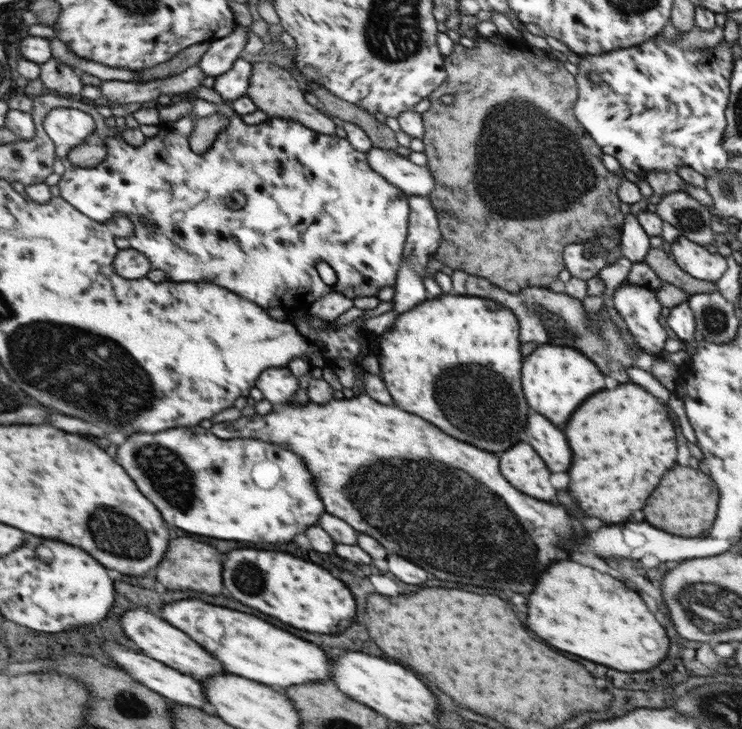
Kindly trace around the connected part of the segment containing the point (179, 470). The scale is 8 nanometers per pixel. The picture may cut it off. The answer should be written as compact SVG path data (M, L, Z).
M198 424L187 428L173 427L165 430L165 434L131 434L129 440L119 446L117 462L129 470L129 478L159 510L163 522L183 528L189 534L243 542L287 542L307 526L313 526L323 512L311 484L311 474L295 452L260 439L220 439Z

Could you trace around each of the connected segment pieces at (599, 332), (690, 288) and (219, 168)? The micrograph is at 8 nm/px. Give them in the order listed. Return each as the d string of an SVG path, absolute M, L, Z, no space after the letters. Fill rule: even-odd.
M453 271L450 276L452 294L473 295L495 299L501 306L508 307L516 315L520 322L521 342L534 342L537 345L571 346L577 350L585 350L597 366L601 366L601 372L605 376L615 378L617 382L623 382L623 368L633 366L632 361L637 357L637 350L643 352L637 342L627 345L621 338L620 332L606 314L602 307L598 312L589 314L585 312L585 302L581 298L574 298L567 294L555 294L546 287L529 287L512 293L502 290L488 279L472 276L465 271Z
M649 247L643 262L655 272L657 278L661 278L663 282L679 288L687 296L718 290L716 283L697 280L683 272L661 248Z
M193 98L191 100L191 114L189 116L181 116L173 122L160 122L158 124L159 131L153 137L147 137L141 146L134 148L129 146L129 142L119 135L103 137L105 146L107 146L107 158L101 164L94 167L83 168L78 161L73 158L74 150L81 148L93 136L97 134L96 119L93 115L87 114L81 108L61 107L51 110L47 119L45 119L45 130L48 135L56 142L56 150L58 158L65 166L65 172L59 181L59 190L61 196L77 207L83 214L89 215L89 218L97 222L107 223L113 218L115 212L119 212L128 217L133 224L133 233L129 237L116 238L116 244L121 249L133 249L140 251L152 263L152 268L163 270L167 275L167 280L173 282L208 282L216 283L217 286L225 286L225 290L233 290L233 294L241 294L241 298L249 300L249 302L257 302L257 306L279 306L279 304L287 304L287 292L283 290L295 290L295 294L299 301L311 304L313 300L317 300L323 294L329 292L338 292L345 296L345 298L353 300L354 298L361 298L361 296L376 296L377 292L387 286L393 287L399 272L399 262L401 262L401 252L403 252L403 244L405 242L405 230L407 230L407 198L405 193L399 190L392 183L385 181L377 171L374 171L368 162L368 156L361 153L352 147L352 144L347 138L340 138L336 135L321 134L314 130L309 130L308 127L303 126L298 122L289 122L289 120L281 120L281 118L269 118L261 124L249 126L241 122L241 116L235 114L231 106L221 106L221 102L211 104L206 100L200 98ZM210 114L220 114L225 116L229 122L227 125L219 130L213 140L211 146L204 152L194 154L188 146L188 137L193 128L195 117L203 118ZM323 260L334 271L336 281L332 285L326 285L322 282L315 269L315 263Z

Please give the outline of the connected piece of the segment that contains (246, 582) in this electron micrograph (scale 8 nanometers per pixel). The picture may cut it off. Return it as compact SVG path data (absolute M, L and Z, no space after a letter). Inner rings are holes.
M249 548L229 552L225 558L225 588L237 602L307 632L333 634L343 630L349 626L355 610L353 598L343 582L321 566L285 552Z

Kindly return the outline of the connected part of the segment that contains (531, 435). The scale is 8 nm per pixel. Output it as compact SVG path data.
M531 414L529 426L525 426L523 434L525 442L529 442L529 446L533 446L533 450L537 450L541 458L545 458L545 462L549 462L549 470L553 472L567 470L571 452L567 448L565 436L547 418L543 418L541 414Z

